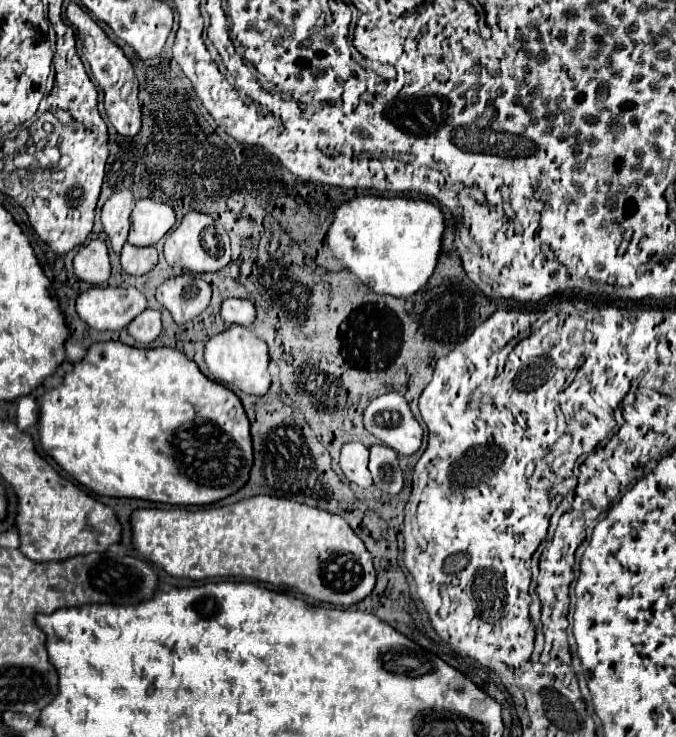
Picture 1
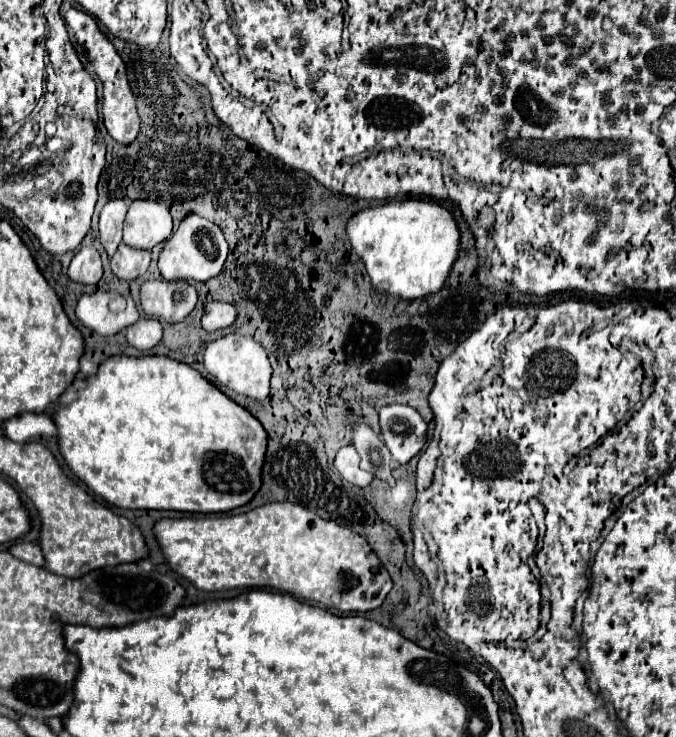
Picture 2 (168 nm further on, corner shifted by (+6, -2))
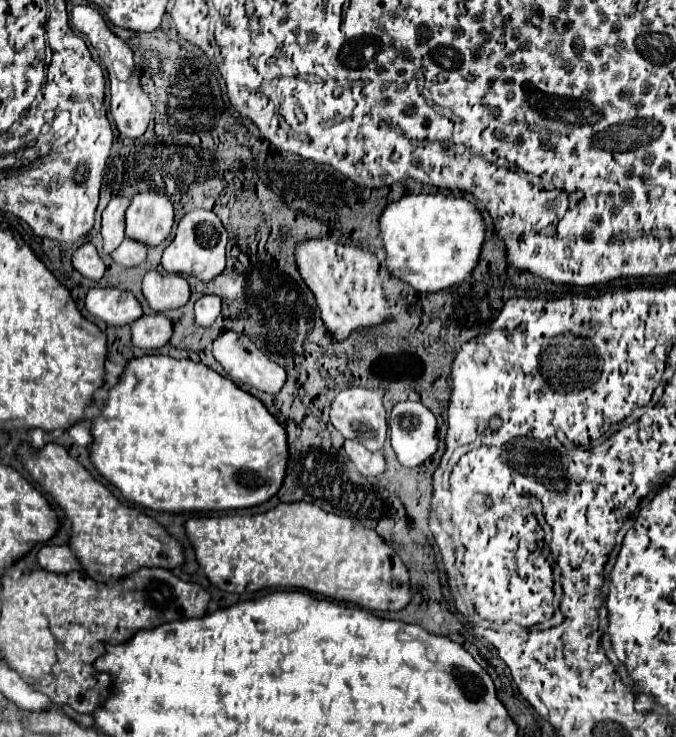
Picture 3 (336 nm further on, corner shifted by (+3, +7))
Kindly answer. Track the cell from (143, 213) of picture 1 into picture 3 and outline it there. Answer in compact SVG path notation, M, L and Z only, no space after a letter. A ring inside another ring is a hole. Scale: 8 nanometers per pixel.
M137 193L127 209L127 237L145 245L163 243L173 225L173 205L165 195Z

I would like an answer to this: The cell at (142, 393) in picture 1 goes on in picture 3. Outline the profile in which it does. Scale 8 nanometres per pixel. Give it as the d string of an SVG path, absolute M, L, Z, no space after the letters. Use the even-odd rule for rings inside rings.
M143 355L127 361L119 381L109 389L101 415L95 417L91 423L91 437L93 443L89 447L89 459L93 467L111 485L115 485L127 501L155 511L227 511L227 509L245 509L245 507L261 505L279 491L289 455L285 447L285 429L275 421L275 417L265 409L265 405L257 397L241 391L231 379L221 377L203 363L195 363L189 359L173 359L167 355Z

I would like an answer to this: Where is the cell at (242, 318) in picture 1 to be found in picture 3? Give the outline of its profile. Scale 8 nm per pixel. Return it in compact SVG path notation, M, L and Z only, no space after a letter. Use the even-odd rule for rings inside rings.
M203 295L195 303L195 321L201 327L211 327L213 321L221 315L221 297L217 295Z

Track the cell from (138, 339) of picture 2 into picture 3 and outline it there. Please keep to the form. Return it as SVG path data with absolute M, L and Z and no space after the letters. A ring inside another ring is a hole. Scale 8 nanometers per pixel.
M165 313L143 315L131 325L133 345L139 349L159 349L171 339L173 323Z

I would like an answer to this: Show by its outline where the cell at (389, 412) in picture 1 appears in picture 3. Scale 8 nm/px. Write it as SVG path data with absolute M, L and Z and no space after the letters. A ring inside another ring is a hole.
M397 403L389 417L389 435L403 467L417 467L437 451L437 419L423 403Z

